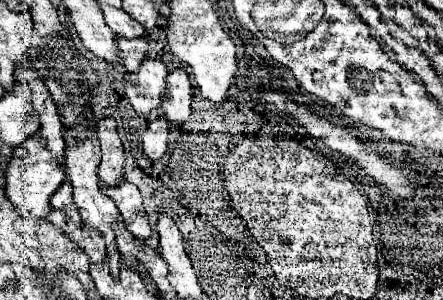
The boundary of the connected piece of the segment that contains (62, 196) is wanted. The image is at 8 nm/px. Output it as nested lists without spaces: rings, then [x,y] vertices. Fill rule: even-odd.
[[[62,183],[62,185],[60,185],[60,189],[52,195],[50,205],[52,205],[54,209],[64,211],[64,215],[66,215],[74,225],[82,225],[80,215],[78,215],[78,211],[76,211],[76,205],[74,205],[74,201],[72,201],[72,187],[70,187],[70,183]]]

